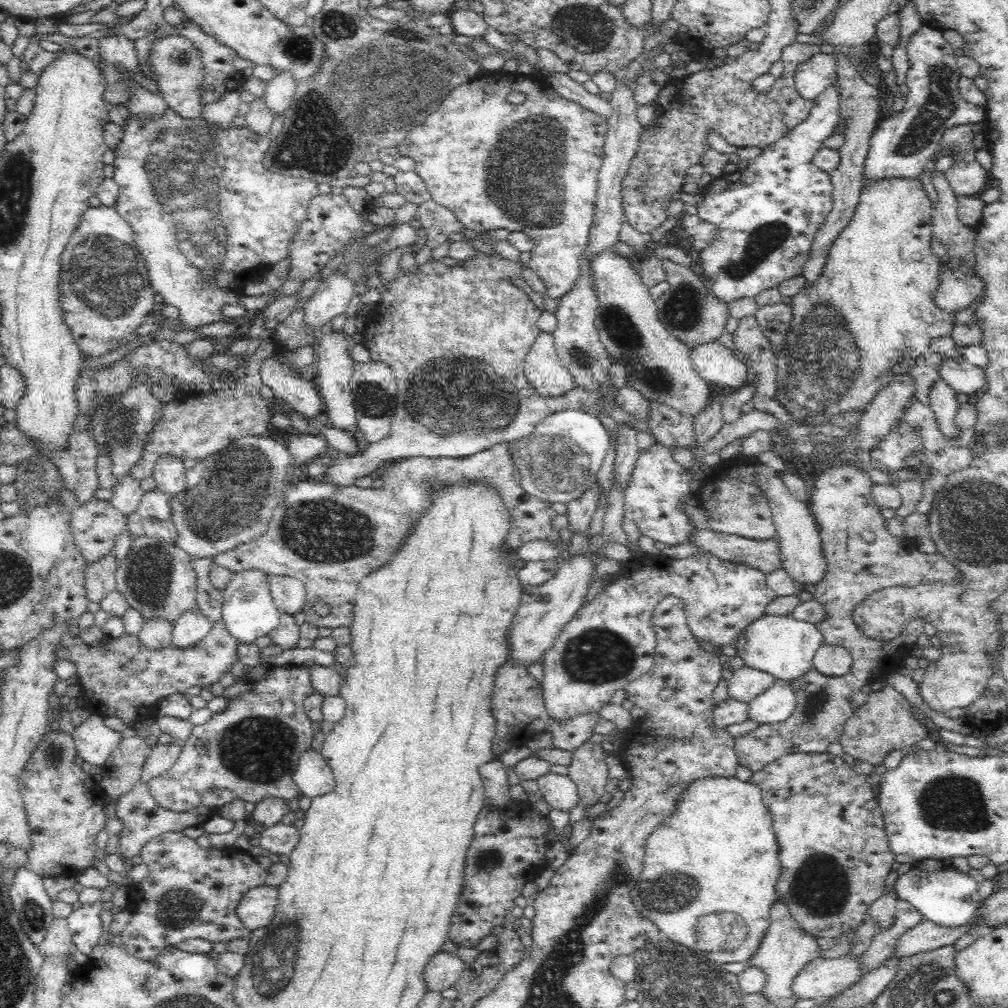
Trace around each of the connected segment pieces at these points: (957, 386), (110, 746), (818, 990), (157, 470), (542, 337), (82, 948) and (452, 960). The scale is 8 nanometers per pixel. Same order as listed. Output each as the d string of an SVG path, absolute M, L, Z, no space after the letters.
M959 353L955 358L943 358L939 376L957 393L971 395L981 392L986 384L985 368L970 364Z
M97 715L90 716L89 720L76 727L71 736L78 751L78 760L99 769L123 740L121 732L107 728L103 719Z
M837 956L832 959L816 958L792 982L792 990L802 998L826 1000L850 988L862 978L861 958Z
M160 456L156 460L152 478L157 490L172 497L186 489L185 472L182 459L177 456Z
M539 333L526 354L523 367L527 381L544 398L562 397L576 385L555 350L552 333Z
M100 901L94 904L76 905L67 917L71 932L71 939L80 954L90 956L92 948L98 945L102 934L102 921L100 921Z
M440 951L430 958L424 970L426 990L442 991L454 986L462 976L464 962L455 953Z

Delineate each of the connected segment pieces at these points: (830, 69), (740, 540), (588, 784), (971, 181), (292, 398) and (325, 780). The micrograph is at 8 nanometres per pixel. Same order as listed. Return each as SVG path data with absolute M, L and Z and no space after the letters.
M817 53L795 69L795 90L806 100L815 100L832 84L836 76L833 55Z
M698 529L690 542L726 562L757 568L764 574L780 566L778 536L768 540L747 539L733 534L722 534L710 529Z
M584 742L572 751L572 764L568 765L568 776L576 785L578 802L585 808L599 802L606 793L608 765L601 744Z
M985 134L976 135L971 147L953 155L953 164L944 175L955 195L973 197L986 189L988 171L976 161L976 152L987 146Z
M272 358L262 360L261 379L281 401L300 416L323 416L324 404L313 380L294 374L292 368L274 362Z
M312 748L302 756L292 778L302 796L308 796L311 799L324 796L332 792L335 787L335 778L328 763L321 752Z

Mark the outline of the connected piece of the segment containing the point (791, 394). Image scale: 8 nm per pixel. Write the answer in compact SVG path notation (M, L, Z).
M884 178L874 184L863 184L859 206L855 211L851 224L842 230L839 238L829 251L826 266L822 276L810 285L804 284L800 290L792 295L790 332L786 333L786 344L782 350L778 350L776 360L776 388L775 398L779 405L796 420L798 424L828 424L836 414L848 414L854 410L864 410L878 390L886 388L888 382L897 374L906 374L914 364L919 355L928 352L932 340L940 337L948 337L953 332L954 313L944 310L934 301L934 294L939 290L940 280L940 258L932 254L932 246L922 246L932 242L932 228L930 222L933 214L933 204L927 197L924 187L918 178Z

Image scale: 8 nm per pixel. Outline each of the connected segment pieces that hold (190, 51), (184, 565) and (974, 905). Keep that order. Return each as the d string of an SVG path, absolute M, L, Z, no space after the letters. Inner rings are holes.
M164 36L154 42L150 50L150 67L156 73L156 85L160 96L180 118L198 118L204 104L200 102L199 86L203 79L203 64L200 53L192 42L183 36Z
M143 534L132 540L129 554L118 561L116 589L123 594L129 608L140 612L143 622L158 620L174 625L185 613L200 612L197 574L190 559L188 553L174 543Z
M922 859L915 861L909 871L898 876L894 890L898 899L909 902L927 921L934 925L944 925L945 928L960 928L974 921L974 914L982 905L978 893L979 880L946 866L946 861Z

